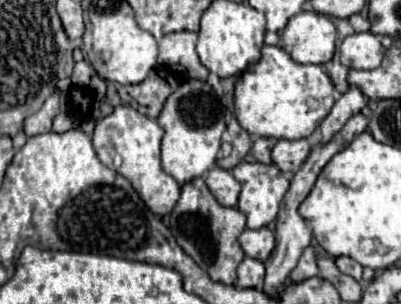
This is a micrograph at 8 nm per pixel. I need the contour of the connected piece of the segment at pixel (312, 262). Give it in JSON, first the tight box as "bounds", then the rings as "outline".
{"bounds":[290,247,318,283],"outline":[[[308,247],[308,249],[302,253],[302,257],[300,257],[300,261],[298,261],[296,269],[292,271],[290,279],[292,279],[294,283],[300,283],[300,281],[310,279],[310,277],[316,277],[316,275],[318,275],[318,267],[316,267],[316,253],[314,253],[314,249],[312,249],[312,247]]]}

